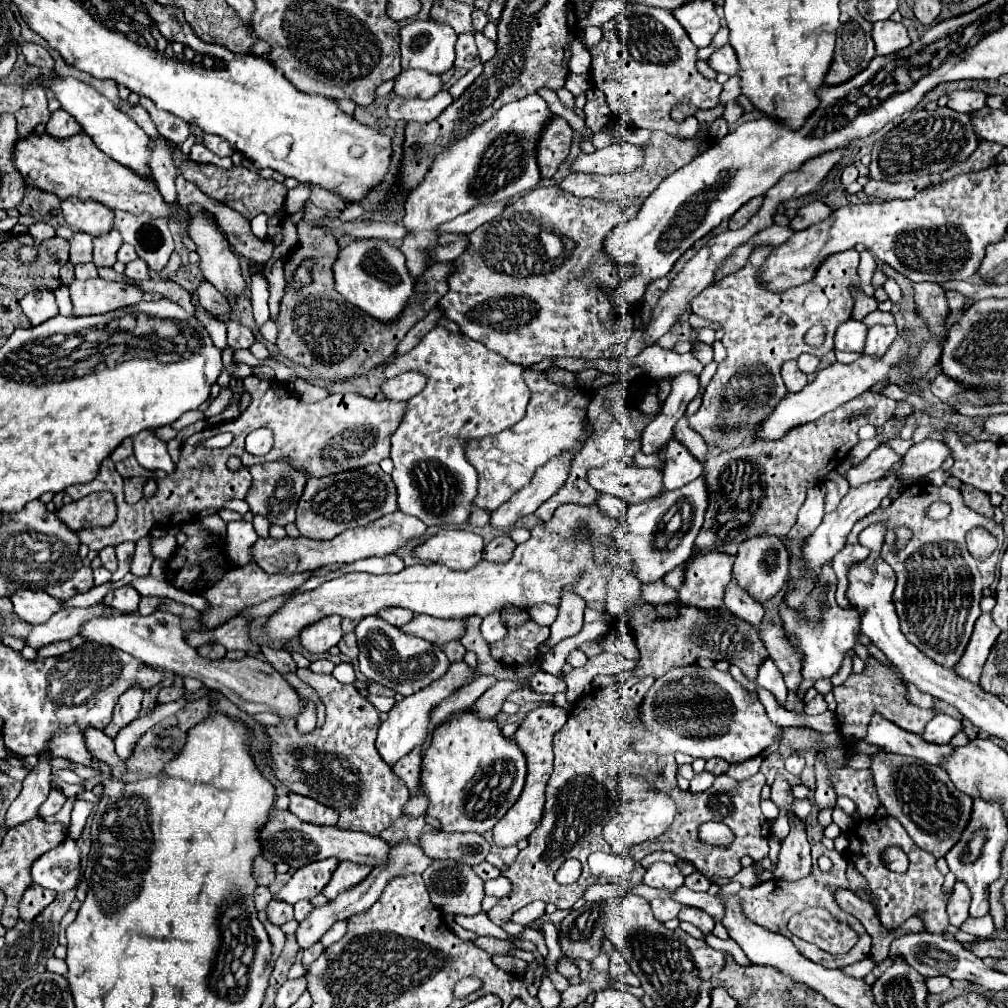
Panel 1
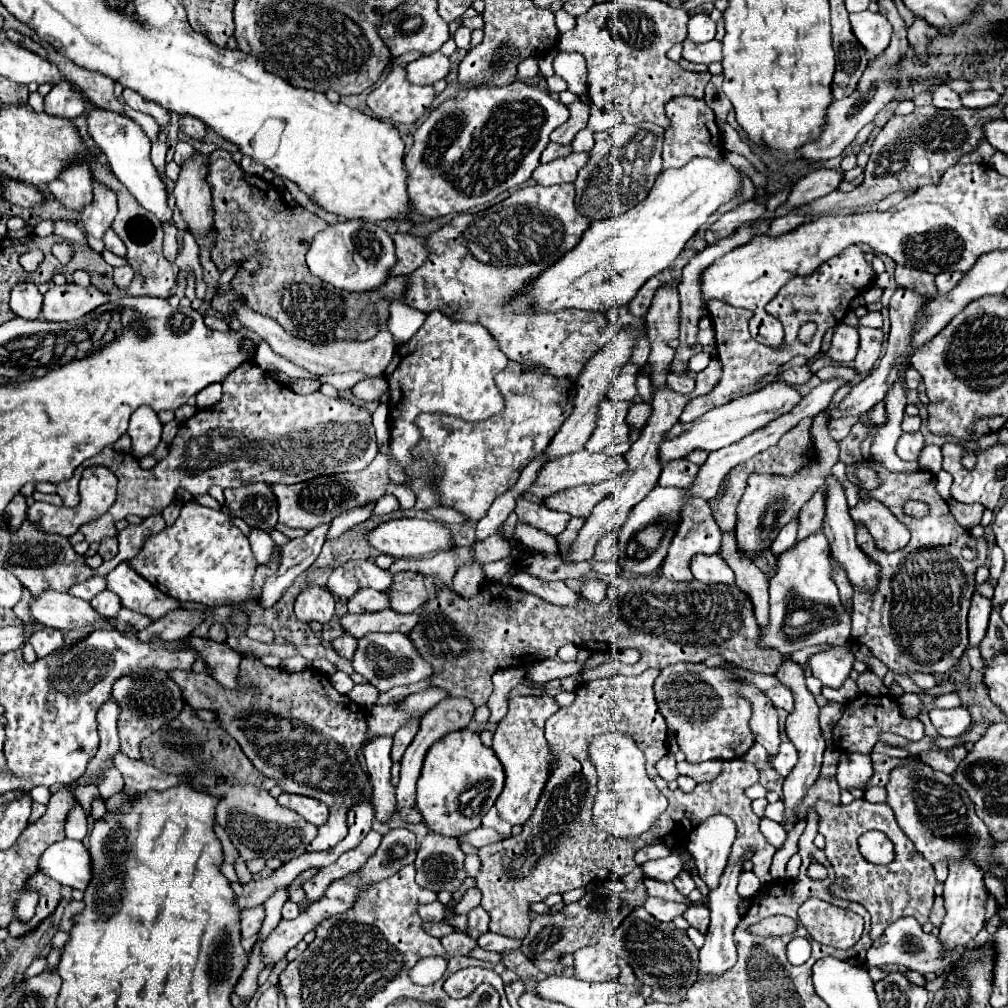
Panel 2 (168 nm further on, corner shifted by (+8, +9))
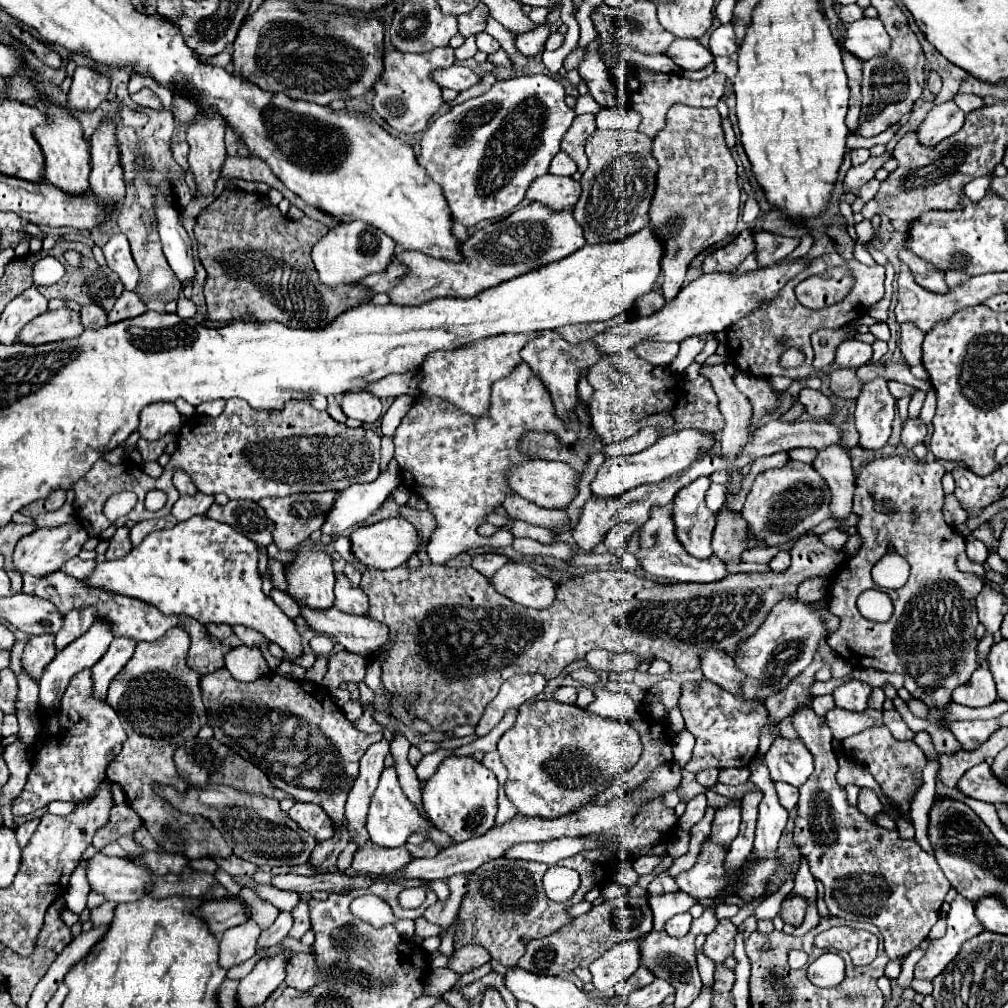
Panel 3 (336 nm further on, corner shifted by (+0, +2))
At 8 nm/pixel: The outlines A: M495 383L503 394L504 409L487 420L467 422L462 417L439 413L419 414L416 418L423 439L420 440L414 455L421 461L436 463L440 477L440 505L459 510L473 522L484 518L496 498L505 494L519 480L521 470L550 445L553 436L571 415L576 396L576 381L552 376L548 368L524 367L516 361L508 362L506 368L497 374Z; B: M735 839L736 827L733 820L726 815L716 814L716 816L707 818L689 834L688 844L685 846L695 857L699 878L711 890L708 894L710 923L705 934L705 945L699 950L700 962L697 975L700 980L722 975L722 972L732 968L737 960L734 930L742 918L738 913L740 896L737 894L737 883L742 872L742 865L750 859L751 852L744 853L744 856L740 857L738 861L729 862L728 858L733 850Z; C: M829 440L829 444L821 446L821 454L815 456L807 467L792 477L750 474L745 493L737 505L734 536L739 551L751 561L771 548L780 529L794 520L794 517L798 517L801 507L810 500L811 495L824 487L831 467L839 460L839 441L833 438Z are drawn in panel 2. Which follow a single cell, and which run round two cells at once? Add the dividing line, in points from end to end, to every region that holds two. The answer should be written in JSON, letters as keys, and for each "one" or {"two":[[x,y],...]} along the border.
{"A":"one","B":{"two":[[728,861],[723,868],[718,885],[711,890]]},"C":"one"}

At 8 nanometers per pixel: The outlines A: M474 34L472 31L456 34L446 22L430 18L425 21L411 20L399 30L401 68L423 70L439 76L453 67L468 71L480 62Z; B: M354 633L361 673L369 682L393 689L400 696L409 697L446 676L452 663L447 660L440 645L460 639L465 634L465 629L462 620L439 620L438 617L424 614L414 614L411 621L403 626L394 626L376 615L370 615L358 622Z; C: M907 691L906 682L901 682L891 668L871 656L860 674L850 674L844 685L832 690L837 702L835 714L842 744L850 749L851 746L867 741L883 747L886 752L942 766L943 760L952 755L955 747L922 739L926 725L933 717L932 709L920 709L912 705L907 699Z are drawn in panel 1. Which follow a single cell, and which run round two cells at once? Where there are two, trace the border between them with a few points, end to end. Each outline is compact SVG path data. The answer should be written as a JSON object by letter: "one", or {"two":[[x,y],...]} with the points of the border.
{"A":{"two":[[458,34],[454,45],[454,66]]},"B":{"two":[[398,626],[402,632],[408,635],[418,636],[439,646]]},"C":{"two":[[921,736],[908,732],[876,714],[866,729],[866,740]]}}

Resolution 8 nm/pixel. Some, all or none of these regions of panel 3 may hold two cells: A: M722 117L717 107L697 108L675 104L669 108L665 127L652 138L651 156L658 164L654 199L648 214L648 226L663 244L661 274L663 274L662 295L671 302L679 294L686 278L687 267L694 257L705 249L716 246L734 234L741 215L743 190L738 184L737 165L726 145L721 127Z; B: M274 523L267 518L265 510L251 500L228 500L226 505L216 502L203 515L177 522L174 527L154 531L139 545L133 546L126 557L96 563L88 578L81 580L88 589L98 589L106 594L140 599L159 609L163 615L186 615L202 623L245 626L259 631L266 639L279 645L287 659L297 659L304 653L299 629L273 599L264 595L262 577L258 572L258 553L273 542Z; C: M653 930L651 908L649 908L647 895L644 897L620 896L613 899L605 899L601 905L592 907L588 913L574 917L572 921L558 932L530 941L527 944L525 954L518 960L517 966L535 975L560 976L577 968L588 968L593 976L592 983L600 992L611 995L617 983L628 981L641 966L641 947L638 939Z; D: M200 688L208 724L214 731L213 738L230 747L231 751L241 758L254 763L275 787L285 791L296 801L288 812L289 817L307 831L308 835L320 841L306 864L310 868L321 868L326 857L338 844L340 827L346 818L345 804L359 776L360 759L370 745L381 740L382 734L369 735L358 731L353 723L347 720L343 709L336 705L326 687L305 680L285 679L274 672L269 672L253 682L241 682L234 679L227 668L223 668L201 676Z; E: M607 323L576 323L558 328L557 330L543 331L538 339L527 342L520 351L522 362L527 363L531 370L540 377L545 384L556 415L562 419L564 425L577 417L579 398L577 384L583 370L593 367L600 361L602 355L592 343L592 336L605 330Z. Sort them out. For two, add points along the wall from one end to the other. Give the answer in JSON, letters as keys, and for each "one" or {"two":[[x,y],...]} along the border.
{"A":"one","B":{"two":[[203,514],[214,520],[224,522],[241,532],[259,550]]},"C":{"two":[[637,940],[628,939],[615,943],[587,967]]},"D":{"two":[[296,802],[316,803],[332,820],[333,834],[320,842]]},"E":{"two":[[555,331],[571,343],[587,339],[591,340]]}}

